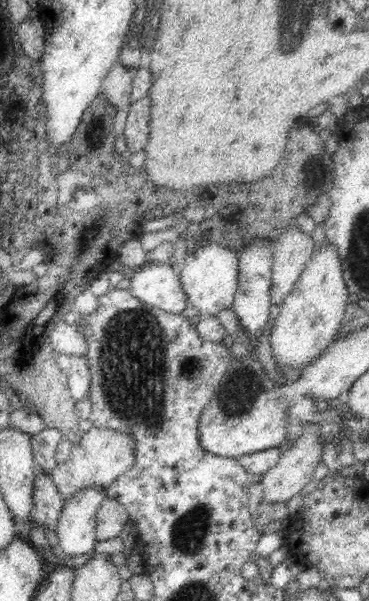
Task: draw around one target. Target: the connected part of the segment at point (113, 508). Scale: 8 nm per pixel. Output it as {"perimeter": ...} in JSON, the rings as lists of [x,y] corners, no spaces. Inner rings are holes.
{"perimeter":[[[106,497],[96,515],[97,541],[117,537],[128,521],[128,512],[122,503]]]}

